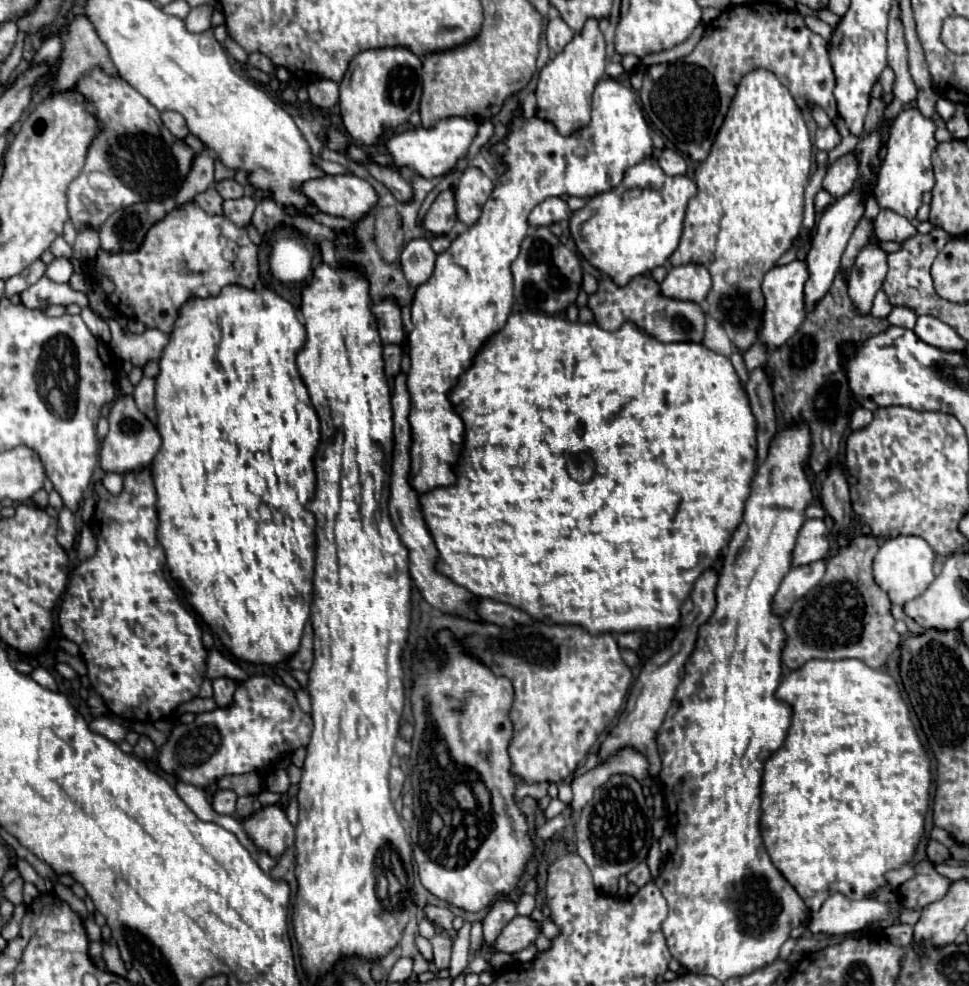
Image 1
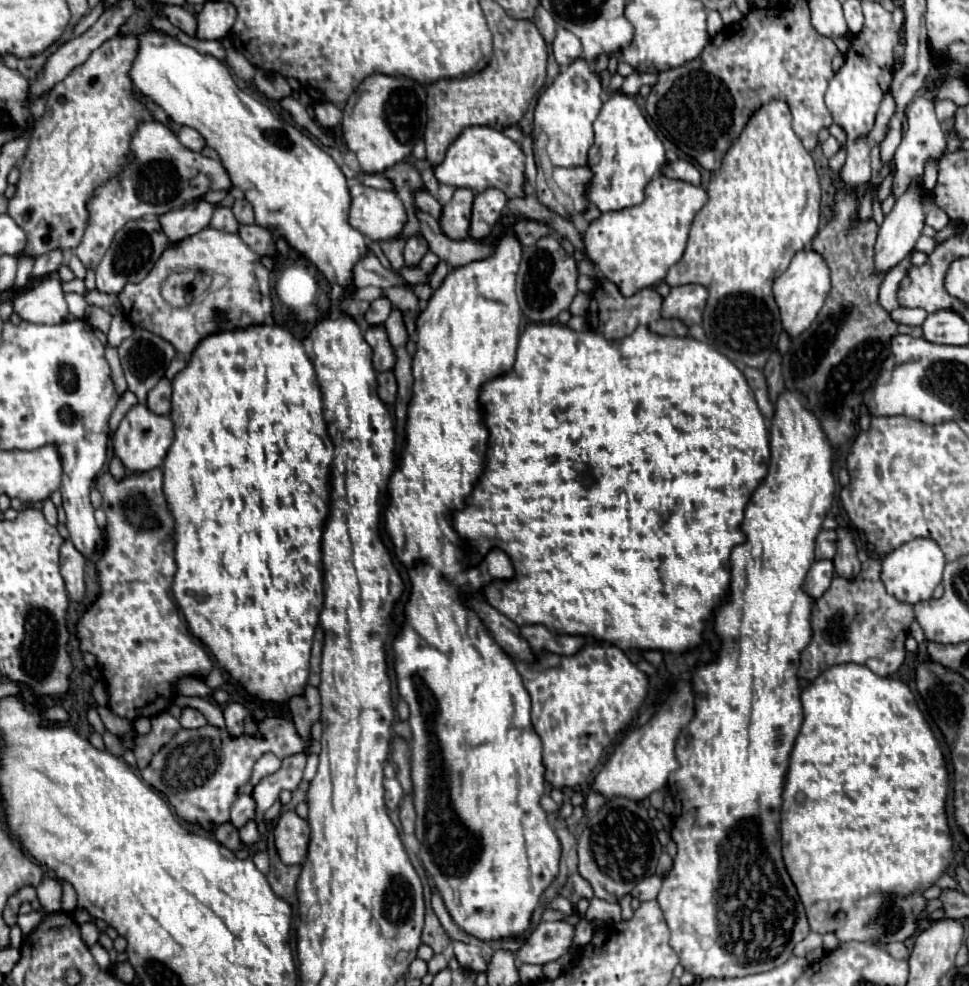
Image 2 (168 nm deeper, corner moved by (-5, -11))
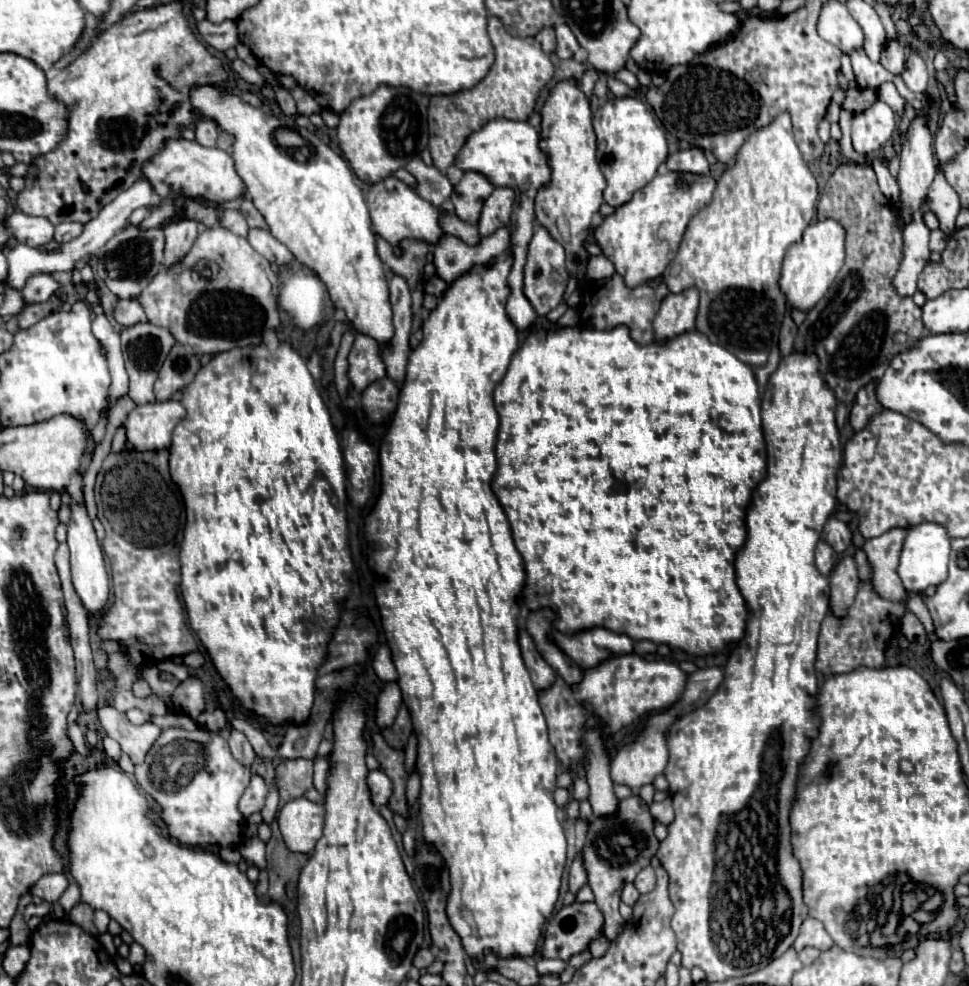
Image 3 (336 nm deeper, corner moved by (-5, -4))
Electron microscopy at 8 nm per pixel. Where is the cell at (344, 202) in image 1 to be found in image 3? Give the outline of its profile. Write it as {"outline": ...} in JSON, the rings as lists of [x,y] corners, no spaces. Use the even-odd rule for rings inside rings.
{"outline":[[[388,176],[386,180],[372,184],[370,192],[366,196],[370,218],[372,218],[372,228],[378,236],[386,238],[392,246],[396,246],[402,238],[414,238],[432,244],[438,244],[438,240],[444,236],[444,230],[440,226],[440,216],[448,210],[436,208],[428,200],[420,198],[412,188],[408,188],[402,180],[396,176]]]}

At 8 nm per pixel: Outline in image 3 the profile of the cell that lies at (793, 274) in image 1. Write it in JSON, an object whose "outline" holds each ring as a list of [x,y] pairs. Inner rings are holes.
{"outline":[[[822,220],[814,222],[806,228],[804,240],[798,246],[790,246],[784,258],[784,268],[782,268],[782,278],[780,278],[780,288],[786,296],[786,300],[796,308],[808,312],[832,286],[838,270],[844,264],[846,256],[846,234],[842,224],[838,220]]]}

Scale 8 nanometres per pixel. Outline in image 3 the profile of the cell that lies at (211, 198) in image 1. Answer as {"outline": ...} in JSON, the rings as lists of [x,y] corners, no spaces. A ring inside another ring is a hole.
{"outline":[[[224,210],[220,224],[224,228],[228,228],[230,232],[234,232],[236,236],[244,236],[244,238],[248,236],[248,224],[238,210]]]}

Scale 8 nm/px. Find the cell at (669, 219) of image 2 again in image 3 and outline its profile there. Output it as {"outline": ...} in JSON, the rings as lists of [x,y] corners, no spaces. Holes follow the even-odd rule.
{"outline":[[[672,170],[658,172],[650,184],[640,188],[630,202],[620,206],[596,228],[596,240],[604,256],[614,262],[616,272],[624,278],[628,288],[646,284],[666,270],[678,252],[690,218],[710,204],[714,188],[716,180],[712,176]]]}

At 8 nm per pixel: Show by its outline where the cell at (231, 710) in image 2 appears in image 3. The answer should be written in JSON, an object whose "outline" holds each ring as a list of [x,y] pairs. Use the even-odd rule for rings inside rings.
{"outline":[[[232,730],[230,732],[230,736],[228,736],[228,744],[230,744],[230,750],[232,750],[232,756],[240,762],[240,764],[244,764],[244,766],[252,766],[252,762],[254,762],[254,758],[256,758],[256,754],[254,754],[254,750],[252,750],[252,746],[250,746],[250,742],[246,740],[246,736],[242,734],[242,732],[236,732],[236,730]]]}

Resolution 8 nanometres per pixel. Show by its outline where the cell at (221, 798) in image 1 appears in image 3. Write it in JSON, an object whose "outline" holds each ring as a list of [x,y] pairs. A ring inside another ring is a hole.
{"outline":[[[254,774],[248,788],[244,790],[242,798],[240,798],[240,812],[248,818],[250,814],[254,812],[260,812],[264,808],[264,802],[266,802],[266,794],[268,794],[268,786],[264,782],[262,776]]]}

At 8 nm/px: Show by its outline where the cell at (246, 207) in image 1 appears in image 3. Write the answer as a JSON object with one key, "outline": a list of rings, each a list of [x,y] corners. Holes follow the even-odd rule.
{"outline":[[[258,228],[250,230],[250,232],[248,232],[248,242],[252,244],[252,248],[254,248],[258,254],[266,256],[266,260],[276,262],[278,266],[290,264],[290,262],[294,260],[292,252],[290,252],[284,244],[280,244],[268,230],[258,230]]]}

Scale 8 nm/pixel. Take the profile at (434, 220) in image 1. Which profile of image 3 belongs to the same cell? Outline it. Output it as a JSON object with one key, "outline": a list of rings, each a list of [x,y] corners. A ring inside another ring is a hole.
{"outline":[[[464,172],[460,184],[454,186],[454,194],[450,198],[454,212],[460,220],[476,224],[480,220],[482,204],[486,196],[494,190],[494,184],[480,172]]]}

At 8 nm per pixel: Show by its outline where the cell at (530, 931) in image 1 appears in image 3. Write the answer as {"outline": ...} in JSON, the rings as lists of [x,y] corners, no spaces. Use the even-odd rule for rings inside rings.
{"outline":[[[574,902],[570,906],[564,906],[546,924],[544,948],[542,948],[544,958],[570,960],[574,954],[580,954],[580,952],[588,950],[590,942],[604,934],[602,932],[602,924],[604,924],[604,916],[602,916],[602,912],[598,910],[598,906],[594,902]]]}

